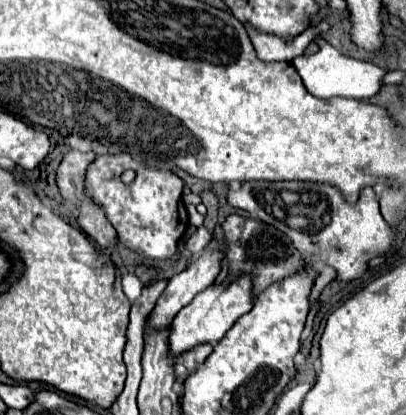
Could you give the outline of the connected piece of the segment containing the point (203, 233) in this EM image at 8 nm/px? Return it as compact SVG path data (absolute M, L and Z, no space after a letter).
M204 225L198 227L195 234L187 240L187 248L193 253L200 253L212 239L212 232L207 231Z

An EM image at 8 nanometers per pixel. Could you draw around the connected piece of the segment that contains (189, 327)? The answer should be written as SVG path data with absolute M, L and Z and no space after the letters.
M237 275L233 281L221 281L213 283L211 287L203 289L195 301L191 301L187 307L183 307L175 321L173 331L169 337L169 349L173 357L179 353L193 349L199 343L217 343L223 339L223 335L233 327L233 323L253 307L253 275Z

